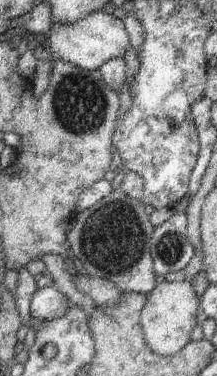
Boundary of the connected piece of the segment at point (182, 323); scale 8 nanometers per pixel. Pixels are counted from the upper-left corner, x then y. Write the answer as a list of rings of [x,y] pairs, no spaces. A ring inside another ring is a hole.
[[[188,280],[181,282],[162,282],[149,293],[141,311],[140,327],[143,329],[145,342],[155,354],[161,356],[176,355],[191,341],[192,330],[197,326],[196,314],[199,299],[194,292],[193,285]]]

